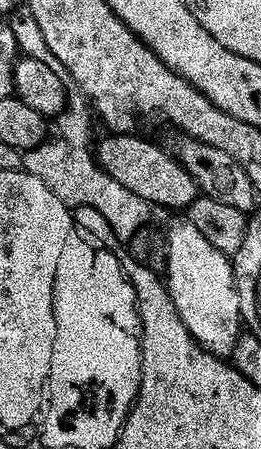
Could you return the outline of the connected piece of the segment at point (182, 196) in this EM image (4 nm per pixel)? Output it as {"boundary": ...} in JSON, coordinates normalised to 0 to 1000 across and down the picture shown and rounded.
{"boundary":[[[502,298],[460,303],[410,301],[410,312],[368,321],[368,354],[387,374],[406,381],[414,396],[444,396],[475,423],[506,423],[521,441],[552,441],[594,465],[697,463],[724,468],[766,430],[736,388],[690,370],[617,318],[586,321],[575,312],[540,312],[540,301]]]}

